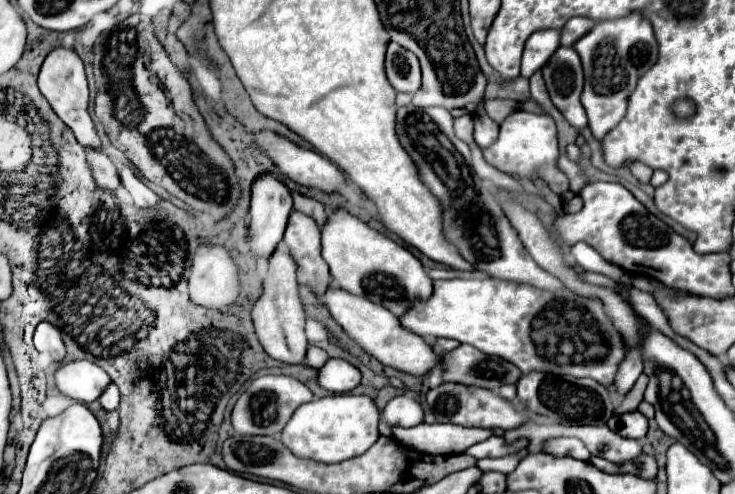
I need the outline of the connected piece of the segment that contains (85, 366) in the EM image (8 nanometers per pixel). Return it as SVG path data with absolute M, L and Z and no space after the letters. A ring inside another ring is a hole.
M83 359L69 361L55 373L57 389L79 403L97 401L109 381L109 375L99 365Z

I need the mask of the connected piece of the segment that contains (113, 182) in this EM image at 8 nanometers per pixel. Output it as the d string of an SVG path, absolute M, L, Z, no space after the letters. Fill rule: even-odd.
M87 151L87 161L91 165L93 177L99 187L107 191L119 191L119 175L115 163L103 151Z

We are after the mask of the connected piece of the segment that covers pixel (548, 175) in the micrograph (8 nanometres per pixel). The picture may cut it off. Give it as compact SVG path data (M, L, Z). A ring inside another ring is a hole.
M527 111L511 113L499 125L497 141L491 147L483 149L483 159L513 179L529 179L529 181L541 179L557 195L569 191L569 179L557 167L557 159L559 159L557 129L555 129L555 121L549 115L535 115Z

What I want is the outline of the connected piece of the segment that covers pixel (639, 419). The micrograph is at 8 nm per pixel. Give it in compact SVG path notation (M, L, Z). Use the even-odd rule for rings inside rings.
M639 411L613 415L607 421L607 425L609 425L609 429L613 429L615 433L619 433L621 437L627 437L627 439L643 439L647 435L647 419Z

